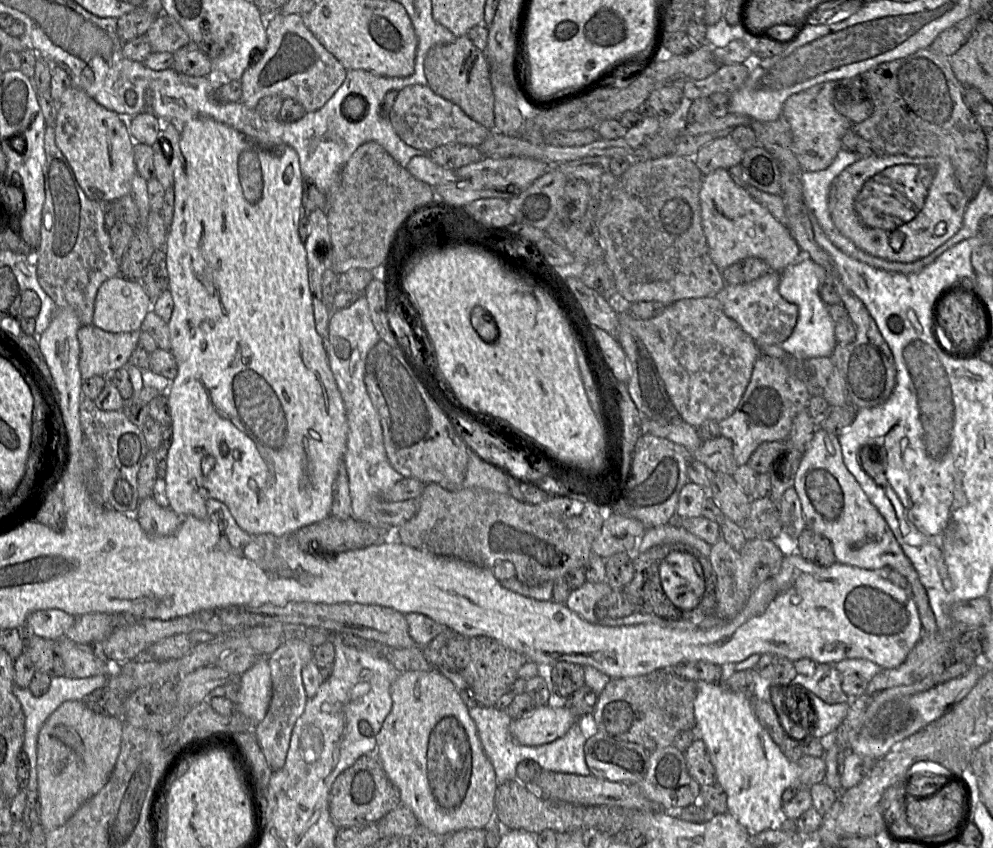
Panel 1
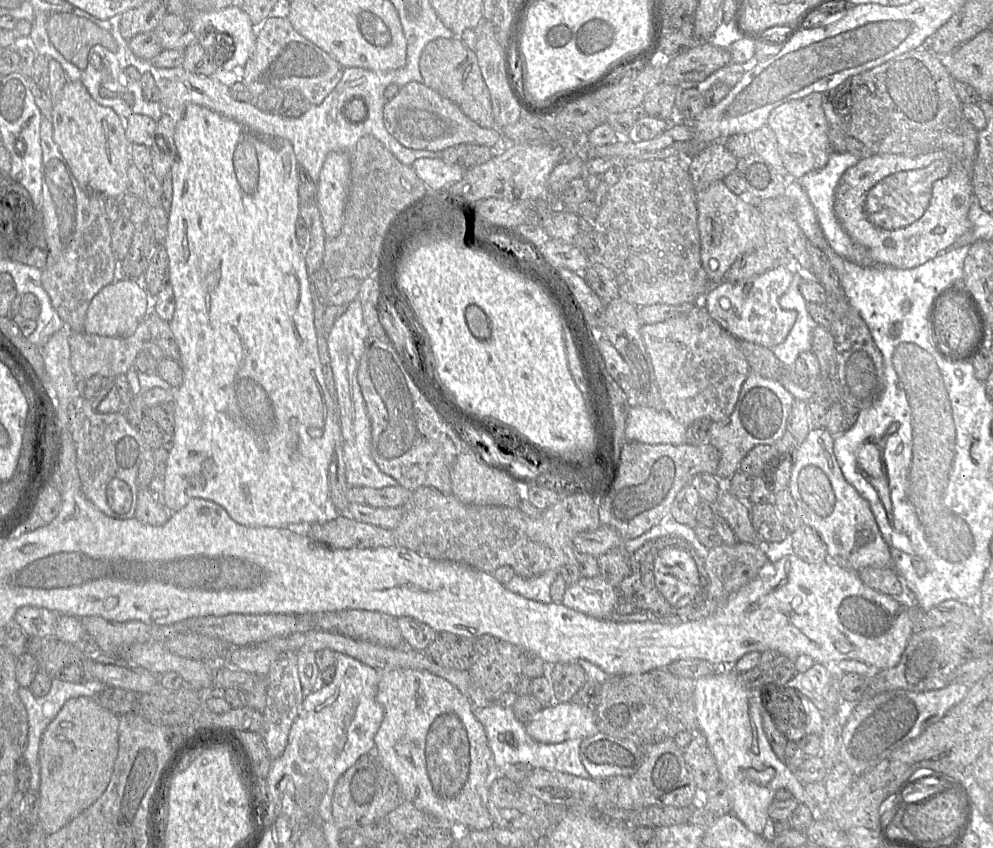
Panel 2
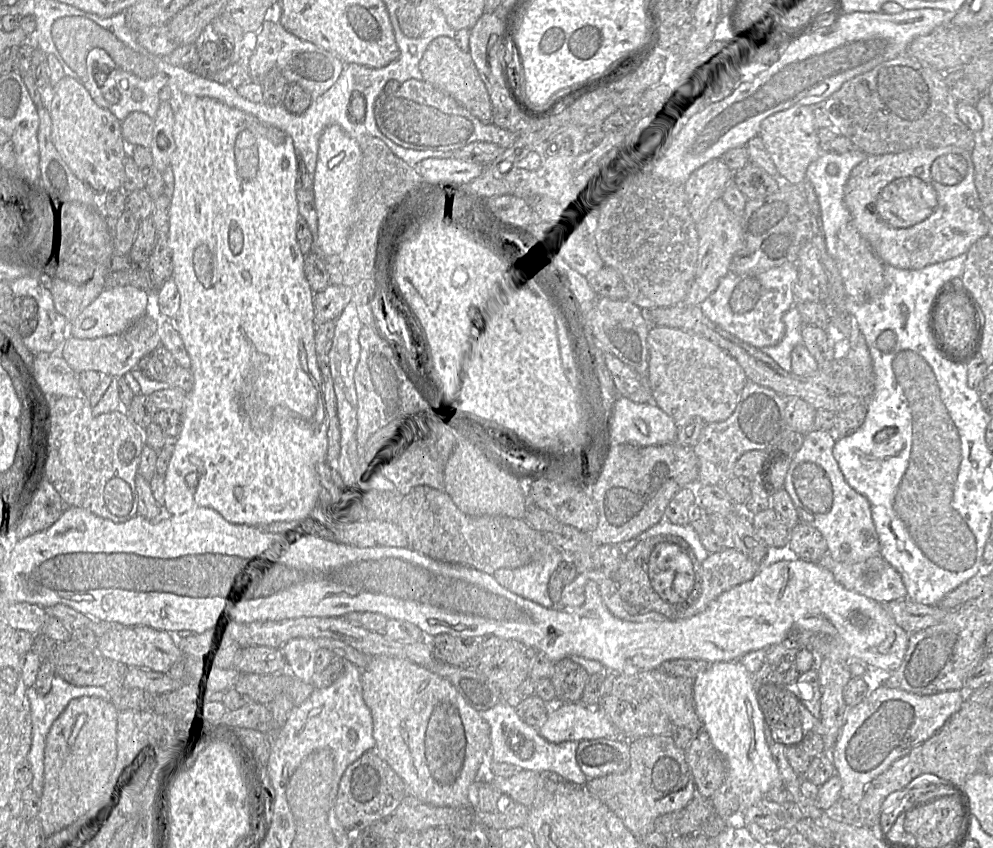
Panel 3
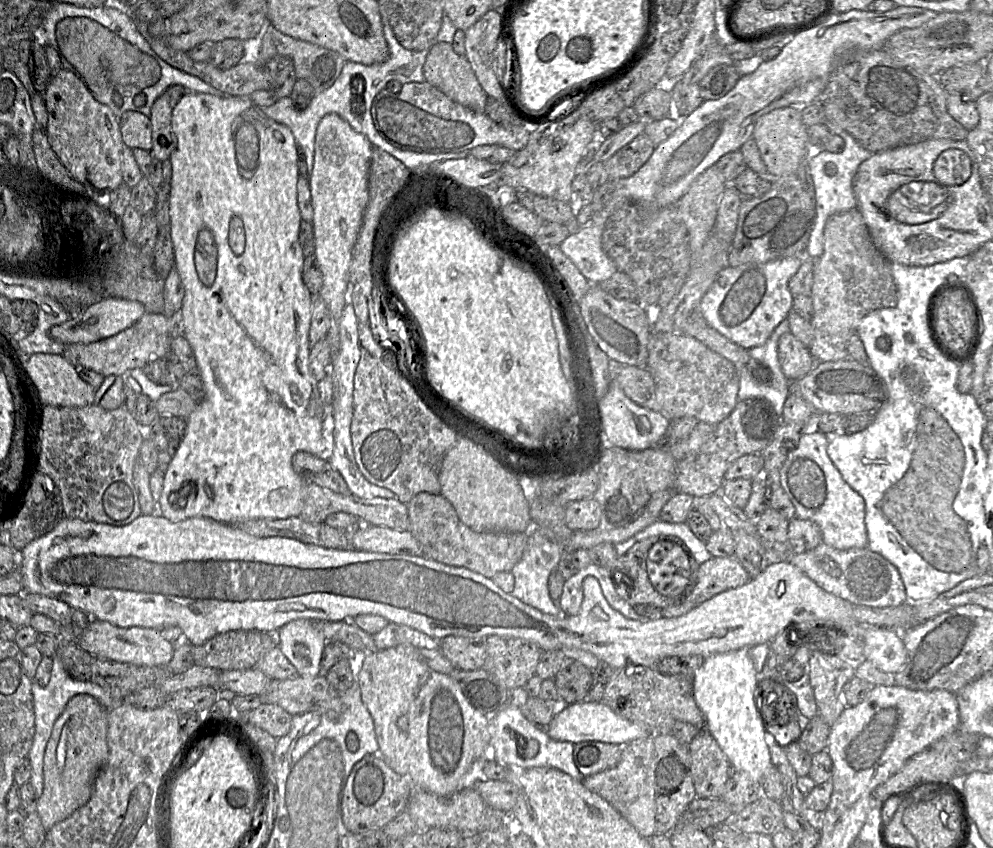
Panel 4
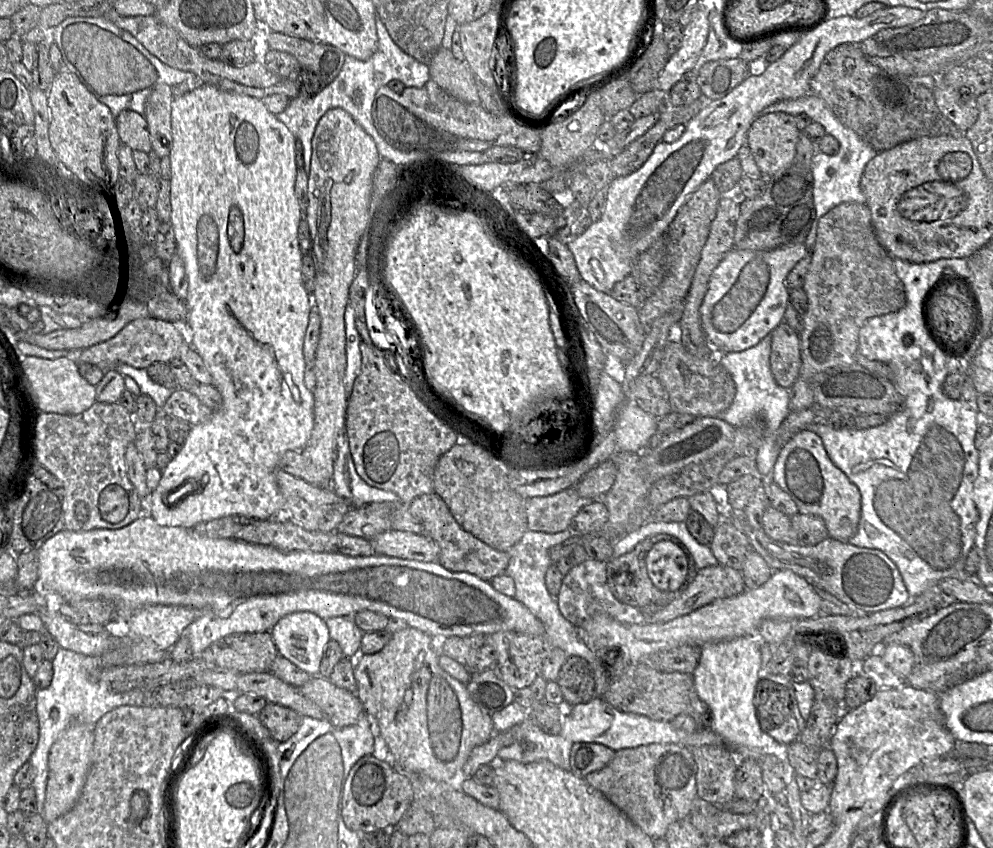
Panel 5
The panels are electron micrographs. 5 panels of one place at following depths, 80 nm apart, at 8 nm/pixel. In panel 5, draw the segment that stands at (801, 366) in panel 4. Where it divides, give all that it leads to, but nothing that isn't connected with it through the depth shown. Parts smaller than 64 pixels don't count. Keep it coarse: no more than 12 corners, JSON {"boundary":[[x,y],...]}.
{"boundary":[[786,322],[771,332],[770,368],[777,384],[799,376],[800,337]]}

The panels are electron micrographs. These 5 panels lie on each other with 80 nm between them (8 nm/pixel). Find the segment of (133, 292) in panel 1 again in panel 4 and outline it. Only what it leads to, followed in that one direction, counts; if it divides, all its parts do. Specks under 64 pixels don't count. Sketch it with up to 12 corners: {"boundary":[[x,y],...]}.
{"boundary":[[107,297],[52,327],[63,344],[89,344],[131,327],[140,302]]}

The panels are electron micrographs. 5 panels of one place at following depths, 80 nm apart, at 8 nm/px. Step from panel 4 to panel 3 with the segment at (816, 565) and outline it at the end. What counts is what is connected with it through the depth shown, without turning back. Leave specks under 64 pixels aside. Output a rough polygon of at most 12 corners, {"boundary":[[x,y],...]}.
{"boundary":[[880,555],[818,562],[848,590],[878,603],[906,597],[900,574]]}

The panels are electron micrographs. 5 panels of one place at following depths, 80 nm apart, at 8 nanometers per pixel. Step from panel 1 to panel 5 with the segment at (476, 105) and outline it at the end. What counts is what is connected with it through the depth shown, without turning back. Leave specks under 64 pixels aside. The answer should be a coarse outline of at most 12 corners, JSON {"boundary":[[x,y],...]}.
{"boundary":[[440,47],[430,79],[453,97],[480,104],[466,61]]}

